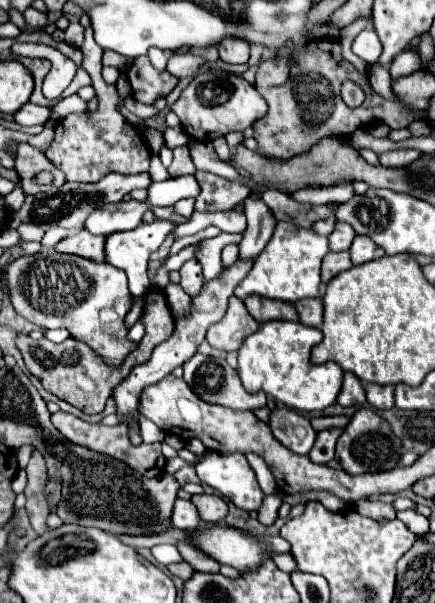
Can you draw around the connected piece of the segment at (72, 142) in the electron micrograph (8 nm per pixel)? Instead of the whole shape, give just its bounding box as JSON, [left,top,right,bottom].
[45,28,151,182]

